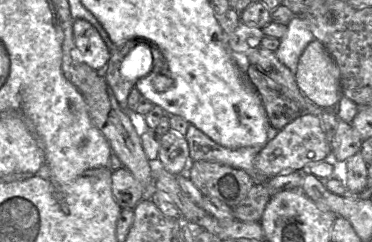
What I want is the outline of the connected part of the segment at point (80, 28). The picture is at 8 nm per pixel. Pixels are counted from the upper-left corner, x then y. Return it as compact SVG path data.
M85 19L73 22L73 35L78 58L97 72L107 66L111 53L97 29Z

